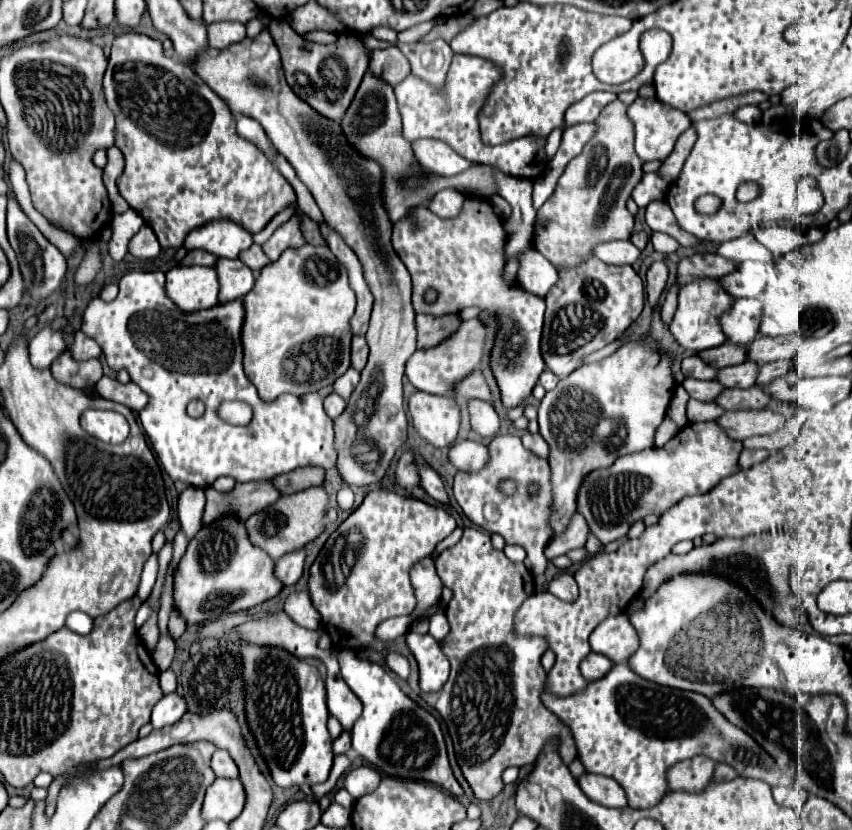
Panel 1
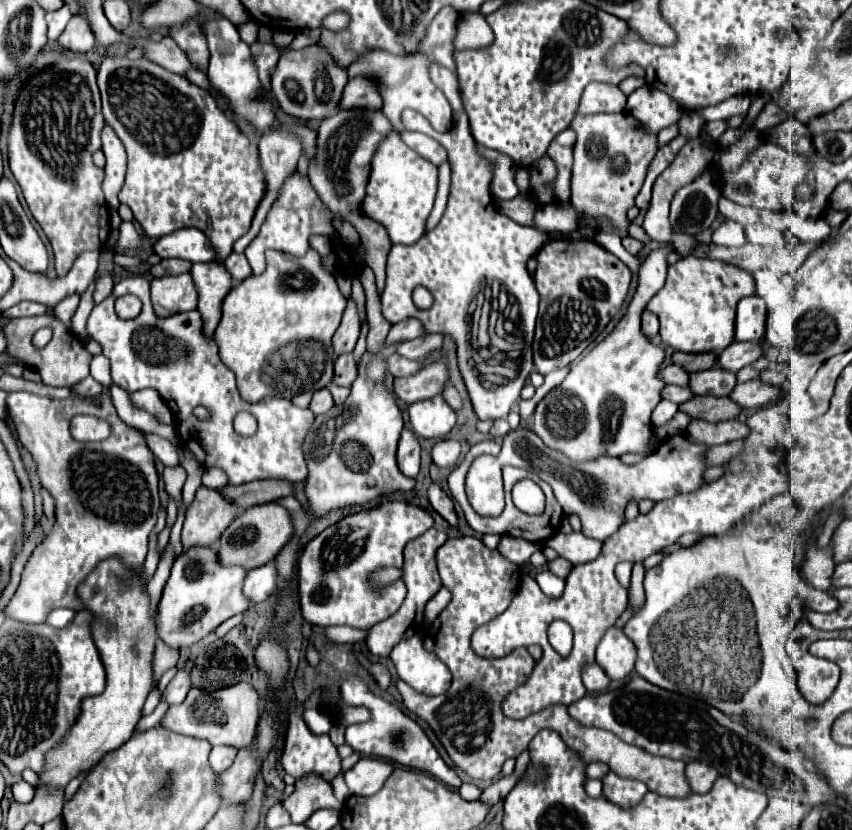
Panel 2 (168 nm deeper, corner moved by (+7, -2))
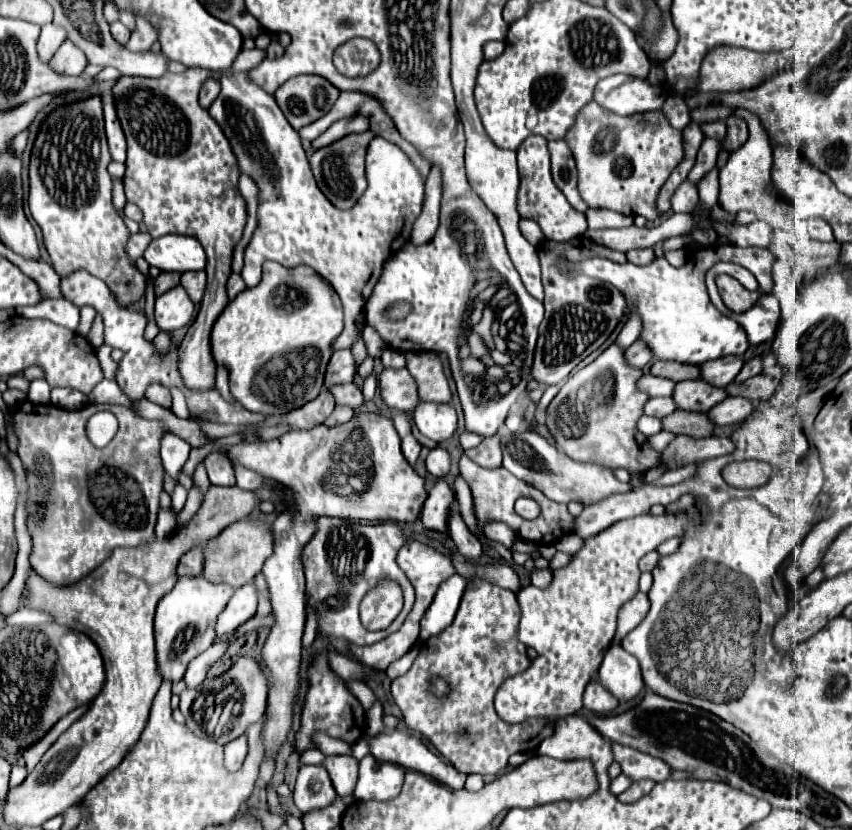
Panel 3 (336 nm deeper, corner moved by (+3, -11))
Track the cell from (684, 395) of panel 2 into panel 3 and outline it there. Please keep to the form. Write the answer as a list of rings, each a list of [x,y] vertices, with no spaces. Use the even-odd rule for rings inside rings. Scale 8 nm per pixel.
[[[665,397],[665,399],[649,399],[643,407],[643,415],[649,415],[649,417],[667,417],[669,413],[673,413],[677,407],[673,403],[671,397]]]

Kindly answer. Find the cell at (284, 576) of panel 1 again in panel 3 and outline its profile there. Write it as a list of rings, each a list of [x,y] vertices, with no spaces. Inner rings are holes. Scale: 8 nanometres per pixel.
[[[247,583],[233,593],[225,609],[219,613],[215,621],[217,637],[237,629],[239,623],[243,623],[243,619],[249,619],[255,611],[257,611],[257,589],[253,587],[253,583]]]

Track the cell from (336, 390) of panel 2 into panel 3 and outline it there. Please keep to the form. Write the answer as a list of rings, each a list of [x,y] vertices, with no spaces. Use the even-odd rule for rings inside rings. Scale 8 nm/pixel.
[[[335,407],[335,411],[325,419],[325,423],[323,425],[327,425],[327,427],[335,427],[335,425],[343,425],[343,423],[347,423],[351,417],[353,417],[353,409],[347,409],[347,407]]]

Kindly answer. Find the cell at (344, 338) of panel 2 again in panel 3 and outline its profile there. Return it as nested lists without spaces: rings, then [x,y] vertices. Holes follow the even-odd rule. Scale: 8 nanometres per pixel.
[[[349,349],[335,351],[325,371],[325,383],[323,383],[325,389],[333,385],[341,385],[341,383],[351,383],[353,377],[355,377],[355,361],[351,351]]]

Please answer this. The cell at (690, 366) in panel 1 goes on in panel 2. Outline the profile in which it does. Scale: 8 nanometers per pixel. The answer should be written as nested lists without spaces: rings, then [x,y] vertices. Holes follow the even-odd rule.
[[[669,364],[665,368],[661,368],[661,380],[665,380],[667,384],[677,384],[677,386],[687,386],[689,384],[689,372],[683,370],[677,364]]]

